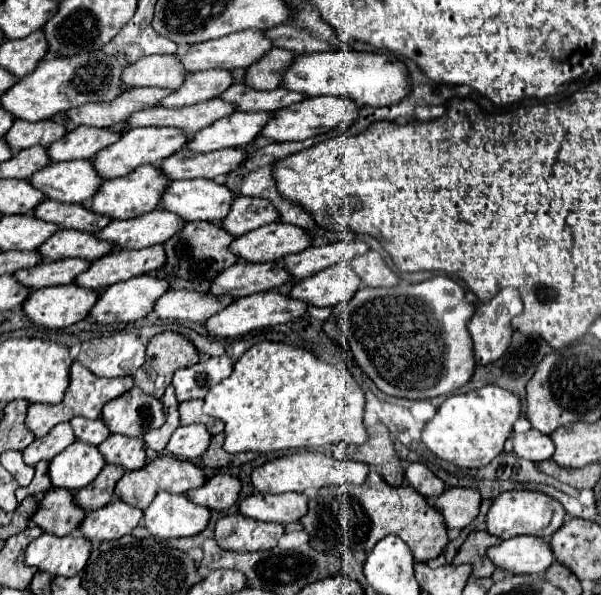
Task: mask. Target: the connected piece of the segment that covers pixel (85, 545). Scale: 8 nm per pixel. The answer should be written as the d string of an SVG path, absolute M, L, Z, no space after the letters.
M43 533L25 551L25 563L37 567L39 571L49 571L51 575L73 577L77 575L91 553L91 541L83 535L57 537Z

